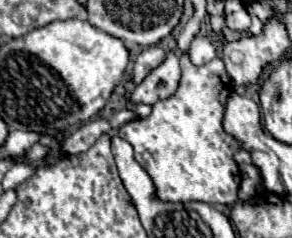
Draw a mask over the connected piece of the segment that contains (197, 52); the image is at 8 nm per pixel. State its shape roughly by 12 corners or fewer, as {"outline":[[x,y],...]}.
{"outline":[[207,36],[193,40],[189,56],[195,64],[215,58],[213,40]]}

